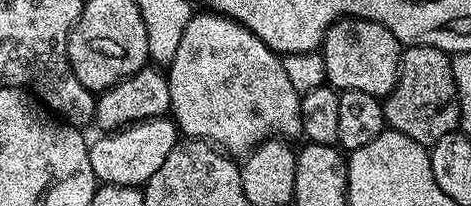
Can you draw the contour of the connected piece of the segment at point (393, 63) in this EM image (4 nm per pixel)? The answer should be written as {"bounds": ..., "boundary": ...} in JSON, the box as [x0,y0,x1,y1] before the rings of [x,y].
{"bounds":[320,18,403,98],"boundary":[[[343,18],[326,32],[320,49],[326,79],[335,89],[355,88],[364,94],[384,98],[396,86],[403,45],[384,26],[367,20]]]}

